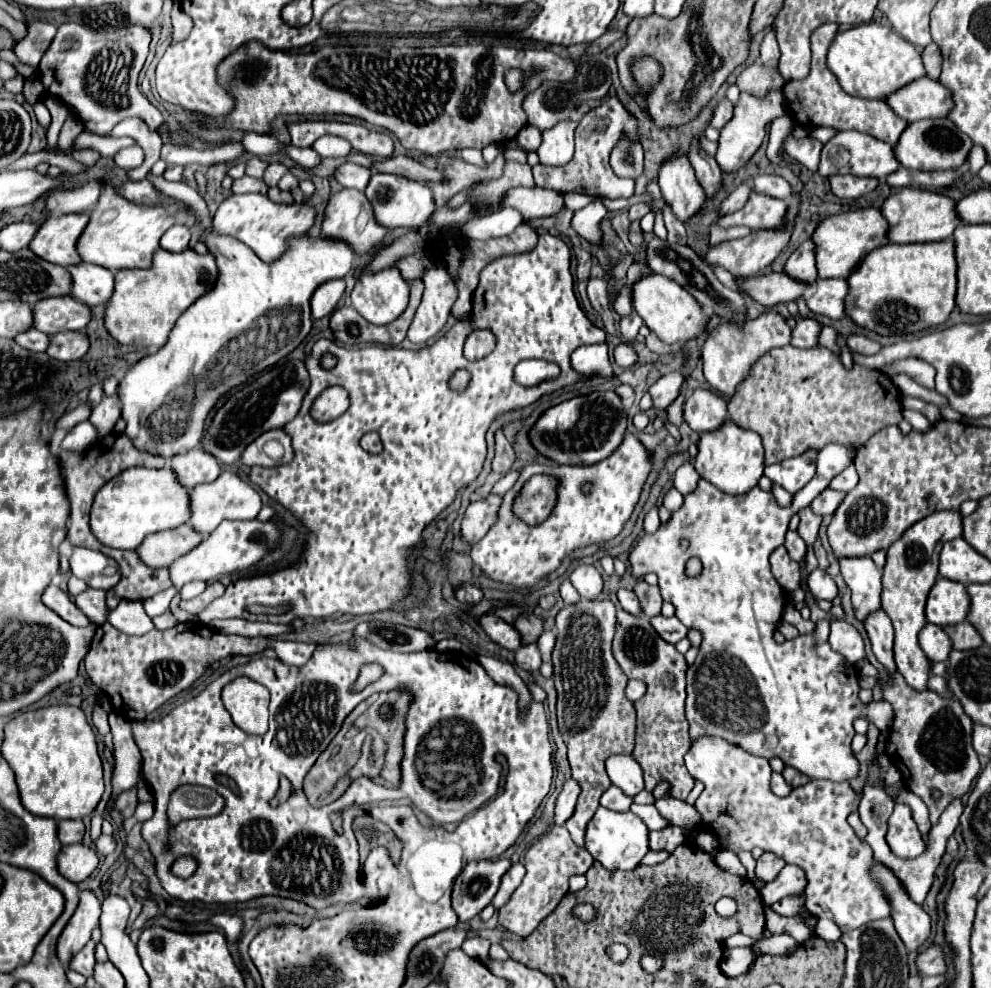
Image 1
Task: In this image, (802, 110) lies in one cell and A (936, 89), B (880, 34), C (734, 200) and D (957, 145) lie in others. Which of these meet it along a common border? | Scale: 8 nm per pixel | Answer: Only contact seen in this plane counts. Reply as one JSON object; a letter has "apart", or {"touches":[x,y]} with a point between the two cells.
{"A":{"touches":[895,113]},"B":{"touches":[837,79]},"C":"apart","D":{"touches":[901,134]}}

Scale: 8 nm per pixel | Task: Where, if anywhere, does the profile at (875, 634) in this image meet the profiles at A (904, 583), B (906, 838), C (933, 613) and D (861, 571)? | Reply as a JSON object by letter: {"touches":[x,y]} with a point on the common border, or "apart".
{"A":{"touches":[893,637]},"B":"apart","C":"apart","D":{"touches":[871,614]}}

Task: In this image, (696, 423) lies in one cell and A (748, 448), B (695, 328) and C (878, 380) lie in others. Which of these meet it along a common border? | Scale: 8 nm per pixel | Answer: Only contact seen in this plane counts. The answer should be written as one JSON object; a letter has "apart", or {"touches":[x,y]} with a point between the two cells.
{"A":{"touches":[715,429]},"B":"apart","C":{"touches":[727,408]}}

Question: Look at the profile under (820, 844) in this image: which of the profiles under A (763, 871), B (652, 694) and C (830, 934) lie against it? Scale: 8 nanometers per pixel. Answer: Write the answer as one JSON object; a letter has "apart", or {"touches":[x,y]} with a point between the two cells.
{"A":{"touches":[777,855]},"B":{"touches":[685,763]},"C":{"touches":[833,922]}}

